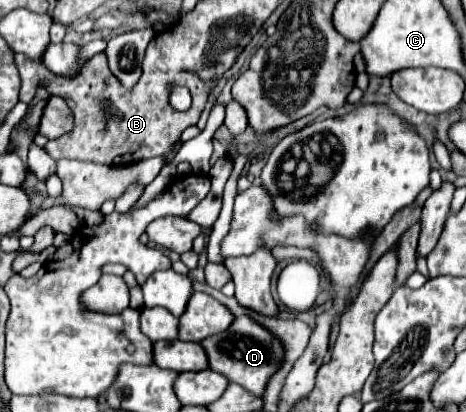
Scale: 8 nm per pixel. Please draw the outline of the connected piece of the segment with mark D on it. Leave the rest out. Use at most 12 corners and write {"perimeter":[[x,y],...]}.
{"perimeter":[[250,316],[200,342],[208,368],[260,396],[282,344]]}

